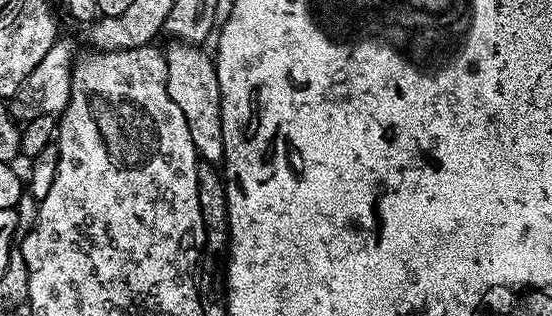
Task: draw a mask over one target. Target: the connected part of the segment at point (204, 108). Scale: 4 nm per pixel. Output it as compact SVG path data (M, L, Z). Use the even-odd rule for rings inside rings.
M182 43L166 46L167 90L169 99L181 107L185 115L185 127L189 127L189 139L193 139L196 154L204 162L219 163L223 159L221 135L221 87L217 83L217 71L210 52L206 48Z

